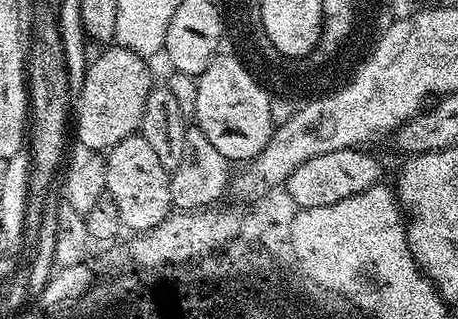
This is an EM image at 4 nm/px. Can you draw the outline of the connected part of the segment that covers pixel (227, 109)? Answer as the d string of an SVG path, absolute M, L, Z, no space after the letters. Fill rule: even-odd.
M226 56L230 57L215 57L213 63L197 77L193 120L196 128L204 131L208 143L212 143L212 147L216 147L216 151L220 151L220 155L224 155L227 161L250 163L264 151L274 133L275 125L269 111L272 97L237 56Z

